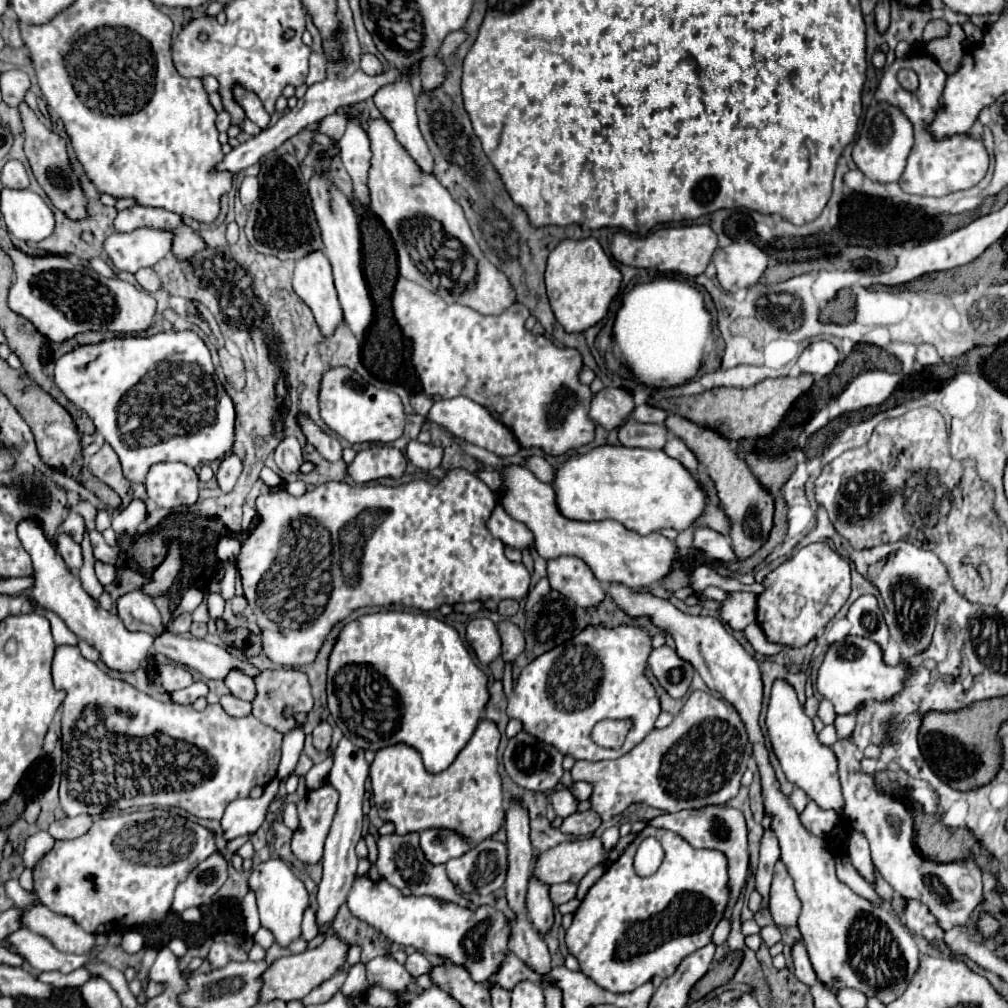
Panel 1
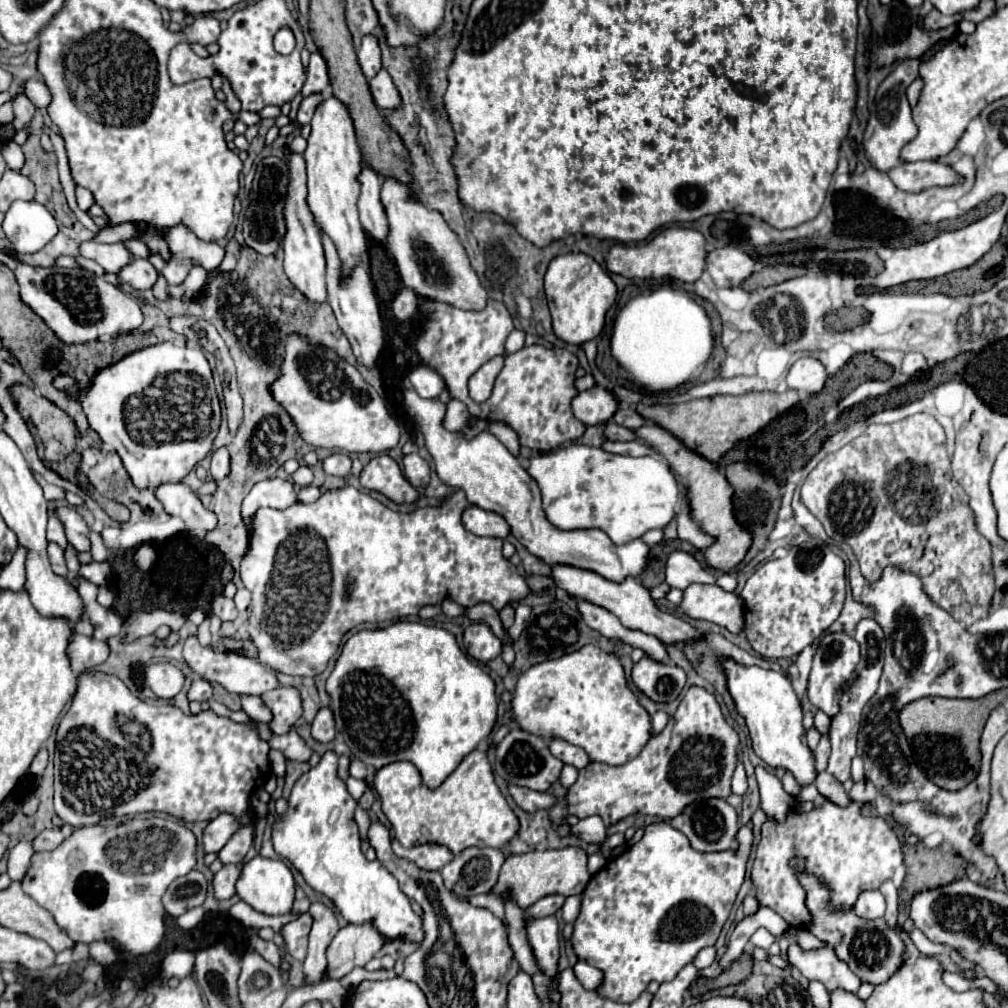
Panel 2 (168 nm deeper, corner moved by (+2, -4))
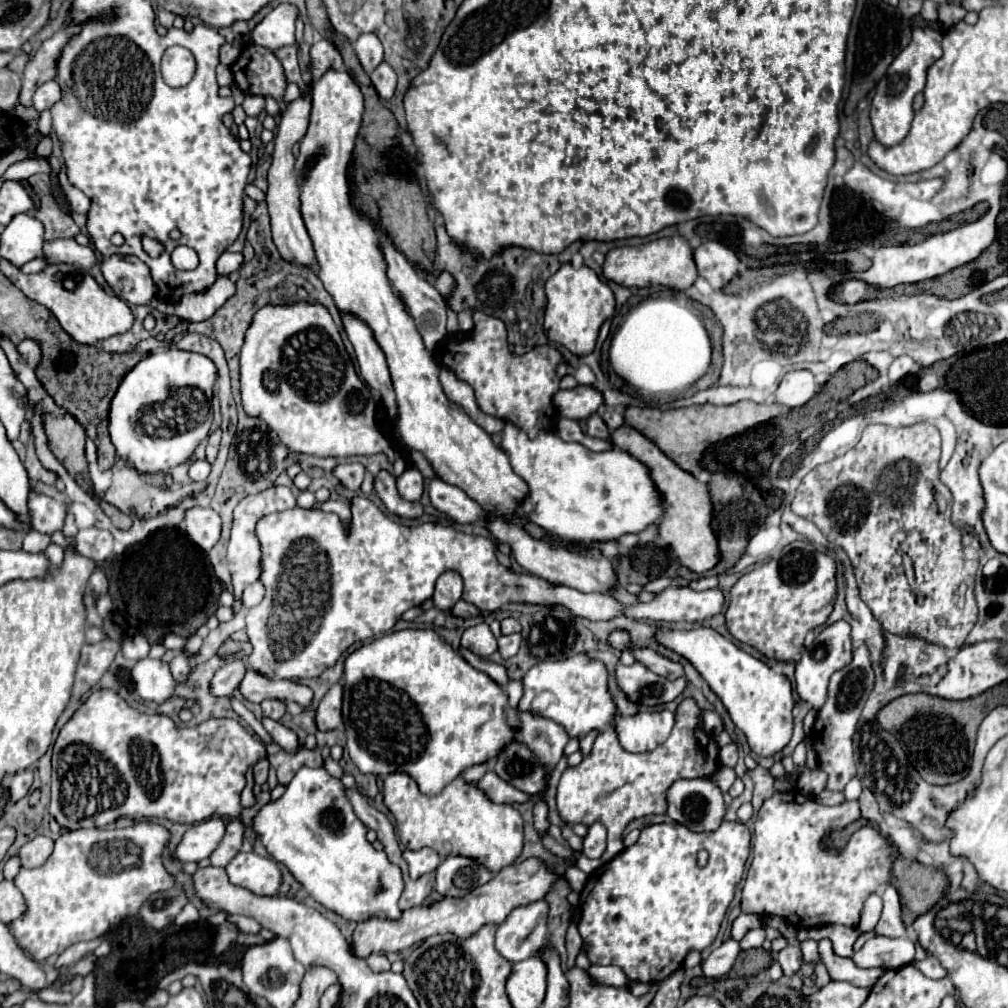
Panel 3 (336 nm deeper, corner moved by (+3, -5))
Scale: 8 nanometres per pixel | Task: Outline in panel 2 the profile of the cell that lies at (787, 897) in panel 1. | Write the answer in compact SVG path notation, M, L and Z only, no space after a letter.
M825 802L823 810L791 812L783 824L767 820L763 824L763 836L753 866L753 884L757 888L755 898L773 908L787 924L795 928L805 928L811 916L805 908L803 888L789 866L789 858L793 856L807 858L807 870L819 872L819 876L831 886L831 900L839 908L853 906L861 890L877 888L883 880L891 878L895 868L903 862L897 834L883 818L863 816L857 802L847 808Z

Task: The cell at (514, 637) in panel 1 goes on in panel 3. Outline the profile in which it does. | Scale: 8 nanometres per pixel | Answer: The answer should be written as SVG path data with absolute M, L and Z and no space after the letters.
M458 601L450 611L448 615L454 615L454 617L462 617L462 619L468 619L468 617L476 617L480 611L472 605L472 603L466 603L466 601Z

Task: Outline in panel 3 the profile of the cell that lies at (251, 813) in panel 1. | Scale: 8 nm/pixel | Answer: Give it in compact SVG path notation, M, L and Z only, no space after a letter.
M212 817L208 821L196 823L192 825L182 841L178 843L178 847L174 849L174 859L180 863L188 863L188 861L202 861L206 857L210 857L210 853L218 847L218 843L222 841L224 835L224 821L220 817Z

